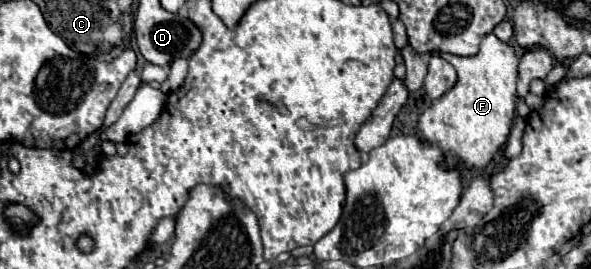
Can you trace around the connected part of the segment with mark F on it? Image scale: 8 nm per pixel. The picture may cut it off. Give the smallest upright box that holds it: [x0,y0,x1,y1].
[417,34,517,170]

